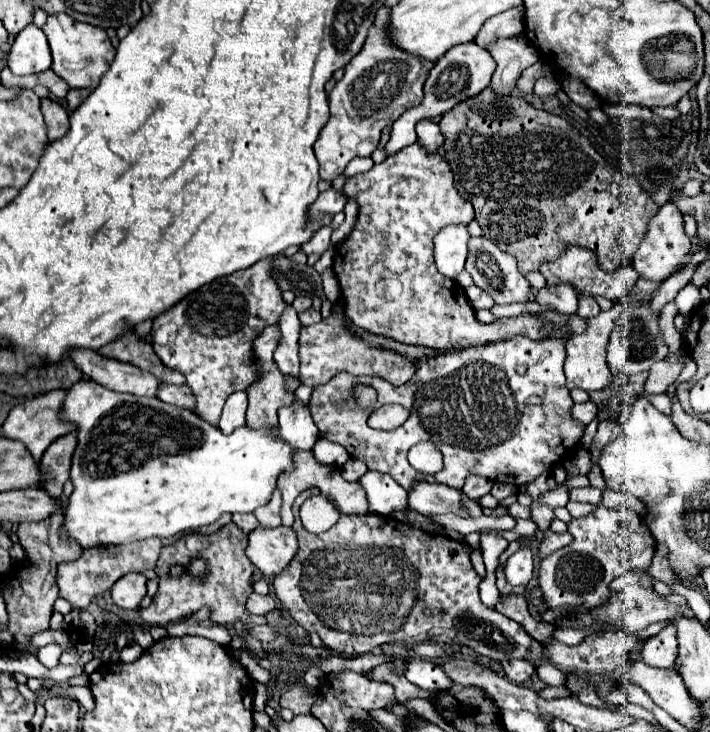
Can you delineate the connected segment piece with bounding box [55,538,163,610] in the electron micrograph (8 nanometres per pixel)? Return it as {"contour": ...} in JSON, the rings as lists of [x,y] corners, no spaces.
{"contour":[[[147,538],[141,542],[133,544],[117,544],[117,546],[107,546],[107,548],[89,548],[83,550],[83,554],[77,560],[71,562],[61,562],[57,566],[57,588],[59,588],[59,598],[67,600],[73,608],[85,610],[91,602],[91,598],[107,592],[121,576],[129,572],[147,572],[155,570],[155,562],[161,554],[163,540],[161,538]]]}

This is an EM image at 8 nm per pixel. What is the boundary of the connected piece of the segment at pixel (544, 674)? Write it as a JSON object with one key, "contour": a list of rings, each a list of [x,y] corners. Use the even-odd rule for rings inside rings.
{"contour":[[[543,662],[537,668],[537,676],[541,682],[545,682],[547,686],[567,686],[567,678],[563,672],[559,672],[559,668],[555,668],[553,664]]]}

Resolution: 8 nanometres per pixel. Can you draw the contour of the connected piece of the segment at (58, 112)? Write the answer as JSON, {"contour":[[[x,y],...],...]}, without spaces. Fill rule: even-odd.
{"contour":[[[43,98],[41,100],[41,114],[43,114],[45,124],[47,124],[49,142],[55,142],[65,132],[69,132],[69,116],[67,116],[67,110],[61,104],[57,104],[49,98]]]}

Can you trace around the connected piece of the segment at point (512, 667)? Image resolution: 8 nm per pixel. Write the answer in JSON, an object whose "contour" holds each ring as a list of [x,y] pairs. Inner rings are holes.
{"contour":[[[503,660],[501,662],[501,672],[505,674],[505,678],[509,678],[515,684],[523,684],[531,678],[531,674],[535,672],[533,666],[527,660]]]}

